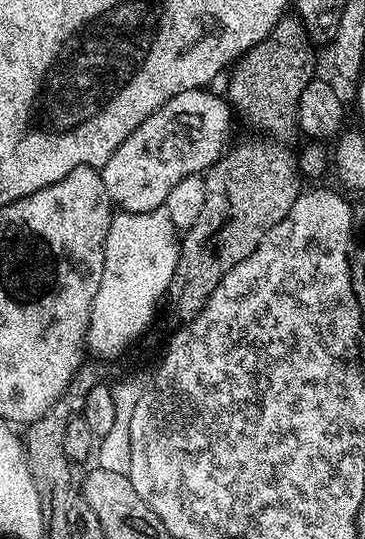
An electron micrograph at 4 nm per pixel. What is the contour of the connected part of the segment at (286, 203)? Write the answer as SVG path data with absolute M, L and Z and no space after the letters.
M285 16L278 20L278 24L268 33L266 40L245 52L231 67L226 98L235 117L239 121L241 118L246 125L269 134L276 142L240 142L236 147L233 145L212 165L212 169L203 175L206 184L206 204L202 204L198 220L179 243L180 258L176 261L172 281L168 283L167 297L172 298L172 306L176 309L177 316L184 318L180 320L194 319L198 312L202 312L206 300L212 295L214 288L218 288L222 276L226 276L226 272L230 272L232 266L246 260L246 256L250 256L250 252L254 252L254 248L258 248L260 241L268 235L270 228L286 220L290 208L294 208L294 200L298 200L302 193L302 174L298 169L297 155L292 155L280 142L288 142L292 137L297 137L298 100L302 100L302 88L314 81L315 74L312 73L316 70L315 64L312 63L312 49L314 46L307 30L304 29L304 23L299 17Z

